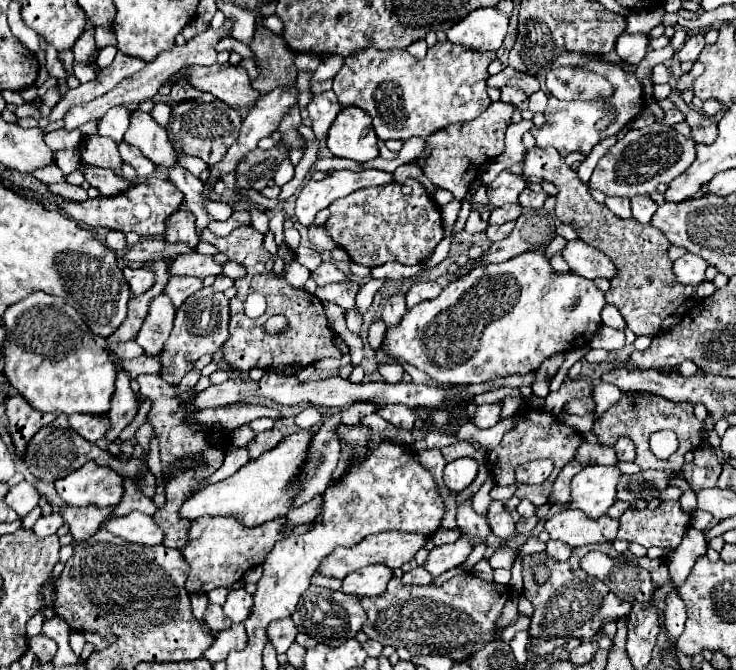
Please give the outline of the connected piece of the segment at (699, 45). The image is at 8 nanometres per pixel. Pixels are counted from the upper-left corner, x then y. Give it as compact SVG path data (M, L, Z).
M693 35L691 39L685 41L685 45L679 49L679 61L697 61L701 49L705 47L705 41L703 41L703 35Z

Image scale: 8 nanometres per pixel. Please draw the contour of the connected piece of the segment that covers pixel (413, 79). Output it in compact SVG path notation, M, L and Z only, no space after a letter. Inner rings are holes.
M437 41L423 61L405 49L359 49L359 53L345 59L345 65L335 75L333 91L343 109L355 105L371 115L379 139L425 139L449 123L479 117L491 105L485 81L489 77L487 67L495 59L495 51L479 53L449 41Z

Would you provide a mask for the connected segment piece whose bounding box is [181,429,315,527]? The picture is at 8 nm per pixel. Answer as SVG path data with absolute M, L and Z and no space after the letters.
M299 429L297 433L287 435L275 449L263 453L257 459L251 459L245 467L241 467L229 479L207 485L199 493L191 495L181 507L181 517L199 519L203 515L213 515L213 517L233 515L235 519L239 519L247 527L255 527L255 525L285 517L293 509L295 491L291 489L291 485L301 475L313 435L315 435L313 429L307 429L307 431Z

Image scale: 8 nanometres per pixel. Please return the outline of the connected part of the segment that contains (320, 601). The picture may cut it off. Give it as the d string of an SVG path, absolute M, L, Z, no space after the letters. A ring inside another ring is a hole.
M311 585L299 599L299 605L295 609L295 613L291 615L293 623L297 625L297 629L301 633L307 633L311 637L315 637L319 643L327 643L327 645L341 645L347 639L355 637L355 633L361 629L361 625L365 623L365 611L359 603L359 599L345 595L341 591L331 591L325 587L315 587Z

